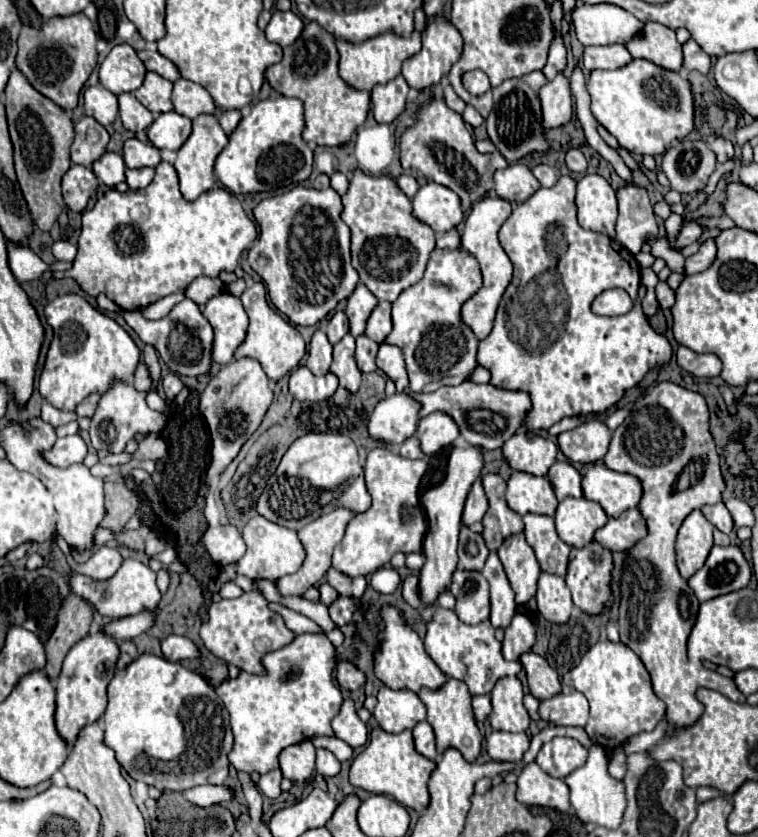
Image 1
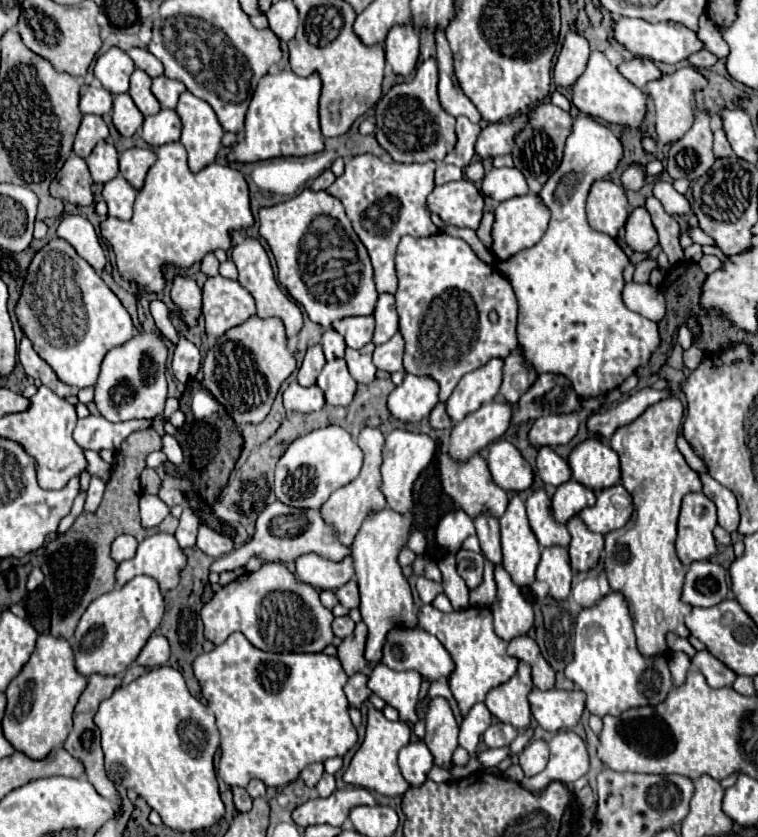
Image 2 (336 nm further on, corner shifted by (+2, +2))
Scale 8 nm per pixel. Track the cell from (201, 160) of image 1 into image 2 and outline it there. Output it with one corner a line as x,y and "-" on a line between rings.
188,90
180,94
176,112
182,118
182,140
180,142
186,146
186,152
188,152
188,166
192,172
202,170
204,166
214,162
220,150
224,130
212,106
196,98

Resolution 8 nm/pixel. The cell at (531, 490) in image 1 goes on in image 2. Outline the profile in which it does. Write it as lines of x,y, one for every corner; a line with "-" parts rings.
496,440
490,444
488,468
494,482
506,492
520,492
532,486
532,468
522,454
508,442

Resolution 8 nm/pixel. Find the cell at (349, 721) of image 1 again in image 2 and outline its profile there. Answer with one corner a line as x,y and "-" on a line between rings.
356,672
356,674
352,674
348,678
348,682
344,686
344,692
346,692
348,702
352,706
356,706
356,708
360,708
362,702
372,694
372,690
366,686
366,682
368,682
368,676
362,674
362,672

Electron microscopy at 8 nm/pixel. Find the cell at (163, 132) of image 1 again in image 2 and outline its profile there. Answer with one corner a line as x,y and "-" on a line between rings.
160,110
158,114
148,116
144,120
142,138
154,148
180,140
180,134
182,134
182,122
174,110

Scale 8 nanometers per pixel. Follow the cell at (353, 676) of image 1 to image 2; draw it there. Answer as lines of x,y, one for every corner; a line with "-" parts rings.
360,622
360,624
356,624
354,634
344,638
342,644
338,646
338,660
340,660
340,664
348,676
360,672
366,666
366,660
364,660
366,634
368,634
366,624

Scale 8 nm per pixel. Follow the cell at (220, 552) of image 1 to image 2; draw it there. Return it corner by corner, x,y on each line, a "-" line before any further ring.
200,522
200,526
198,526
196,546
198,546
202,552
206,552
208,556
214,556
214,558
228,554
228,552
234,548
234,544
232,544
232,540
230,540
228,536
224,536
224,534
220,534
220,532
214,532
212,528
208,528
208,526
202,524
202,522

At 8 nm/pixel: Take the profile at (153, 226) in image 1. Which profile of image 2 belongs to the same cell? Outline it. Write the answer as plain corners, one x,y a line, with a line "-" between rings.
170,142
162,144
156,150
156,164
148,170
146,184
136,196
134,204
134,216
132,220
118,220
118,218
108,218
102,222
102,236
112,244
114,254
116,254
116,264
120,274
126,280
132,280
140,284
146,292
162,292
164,288
164,278
160,272
162,264
172,264
178,268
188,268
194,262
200,262
204,254
214,252
216,248
228,250
230,248
230,236
228,230
240,230
246,226
254,224
252,212
250,212
250,196
248,196
248,184
244,176
226,166
226,164
208,164
200,172
190,172
188,162
186,162
186,148
180,142

